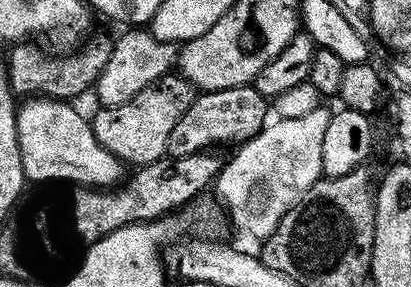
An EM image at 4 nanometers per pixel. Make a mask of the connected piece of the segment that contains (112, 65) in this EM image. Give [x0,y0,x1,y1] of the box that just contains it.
[94,28,178,106]

